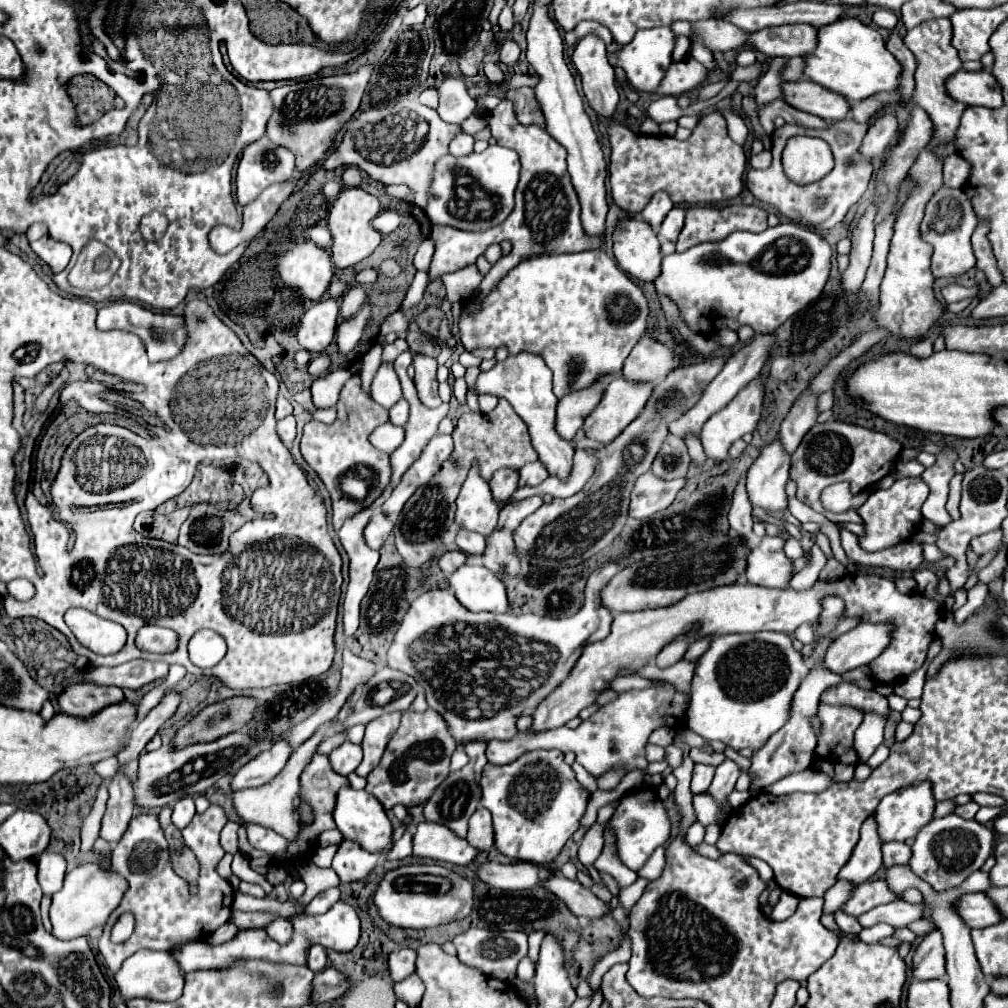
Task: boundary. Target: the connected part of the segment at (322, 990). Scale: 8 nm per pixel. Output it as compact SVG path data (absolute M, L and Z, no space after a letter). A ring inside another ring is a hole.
M329 967L317 973L313 979L313 1003L319 1005L325 1001L339 999L341 995L345 995L345 991L349 991L349 987L351 987L349 979L341 971Z

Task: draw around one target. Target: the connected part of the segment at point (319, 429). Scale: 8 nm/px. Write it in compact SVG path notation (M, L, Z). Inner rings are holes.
M353 375L345 387L341 389L341 401L337 401L337 421L331 425L323 425L319 421L309 421L303 429L303 437L301 437L301 455L303 459L309 463L309 467L319 475L319 479L325 483L329 495L331 495L331 503L333 503L333 527L335 531L341 529L343 521L351 515L357 513L361 509L365 509L367 505L371 505L381 491L387 487L389 483L389 455L377 451L371 443L369 443L369 433L377 427L389 421L387 409L373 403L373 399L369 397L369 393L361 387L361 377ZM357 467L365 467L369 471L375 473L375 487L371 487L367 491L365 499L353 499L349 495L345 495L341 491L341 477L347 473L357 471Z

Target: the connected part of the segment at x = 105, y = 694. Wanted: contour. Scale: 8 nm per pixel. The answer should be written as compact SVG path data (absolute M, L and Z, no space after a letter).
M75 685L67 687L57 697L61 711L79 719L87 719L101 711L101 707L109 707L111 703L123 703L125 695L119 687L99 687L99 685Z

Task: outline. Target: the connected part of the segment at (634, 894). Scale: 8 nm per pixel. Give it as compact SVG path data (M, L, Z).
M637 879L631 887L625 887L623 891L619 891L619 903L625 911L631 911L631 907L635 905L635 901L641 897L641 893L645 891L647 887L647 879Z

